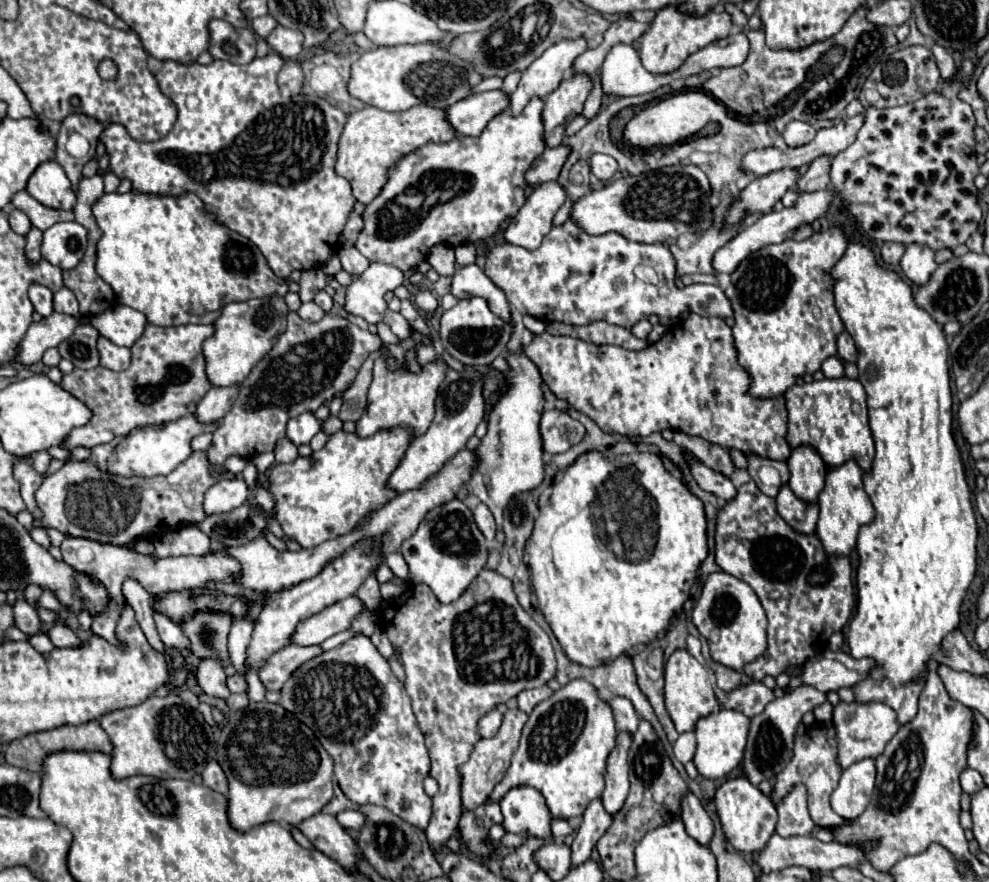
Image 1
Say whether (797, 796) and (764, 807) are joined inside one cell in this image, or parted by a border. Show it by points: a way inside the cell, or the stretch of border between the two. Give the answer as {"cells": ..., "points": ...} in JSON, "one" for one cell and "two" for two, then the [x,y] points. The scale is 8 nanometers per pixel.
{"cells":"two","points":[[775,833],[776,824],[778,821],[776,805]]}

